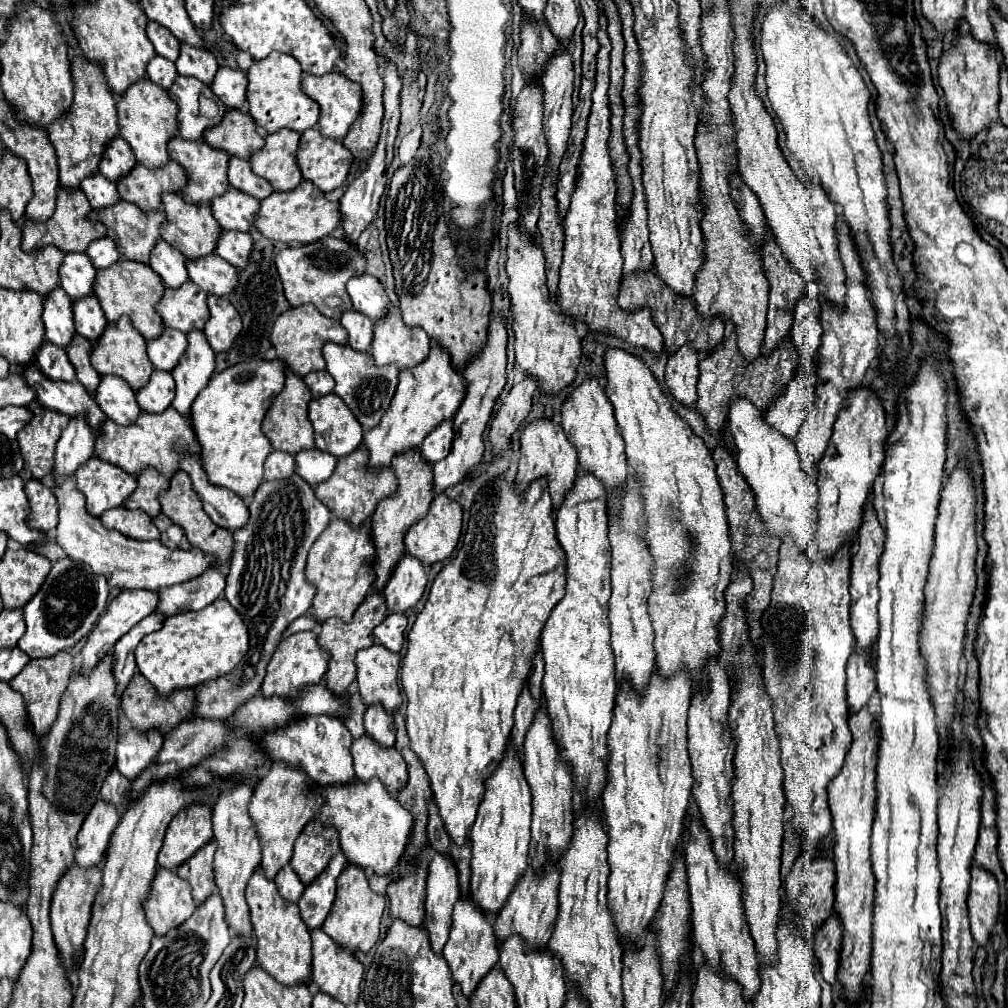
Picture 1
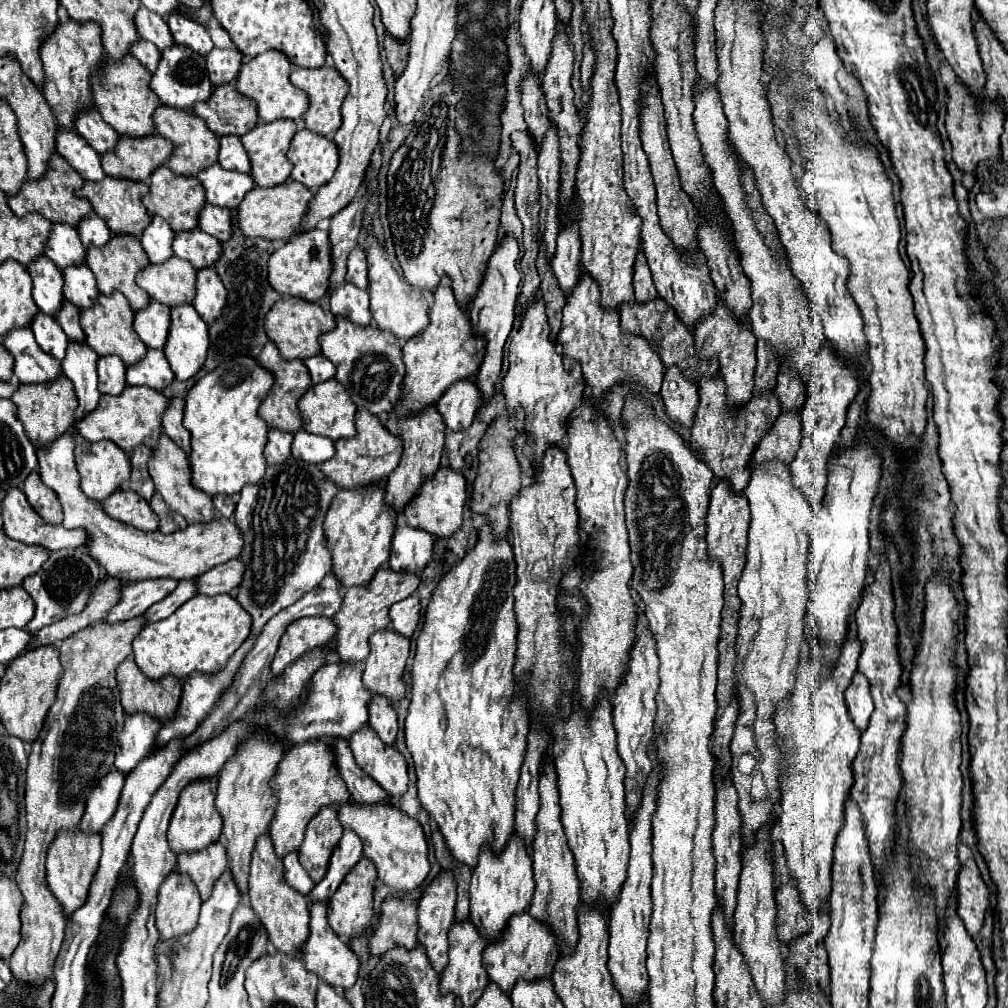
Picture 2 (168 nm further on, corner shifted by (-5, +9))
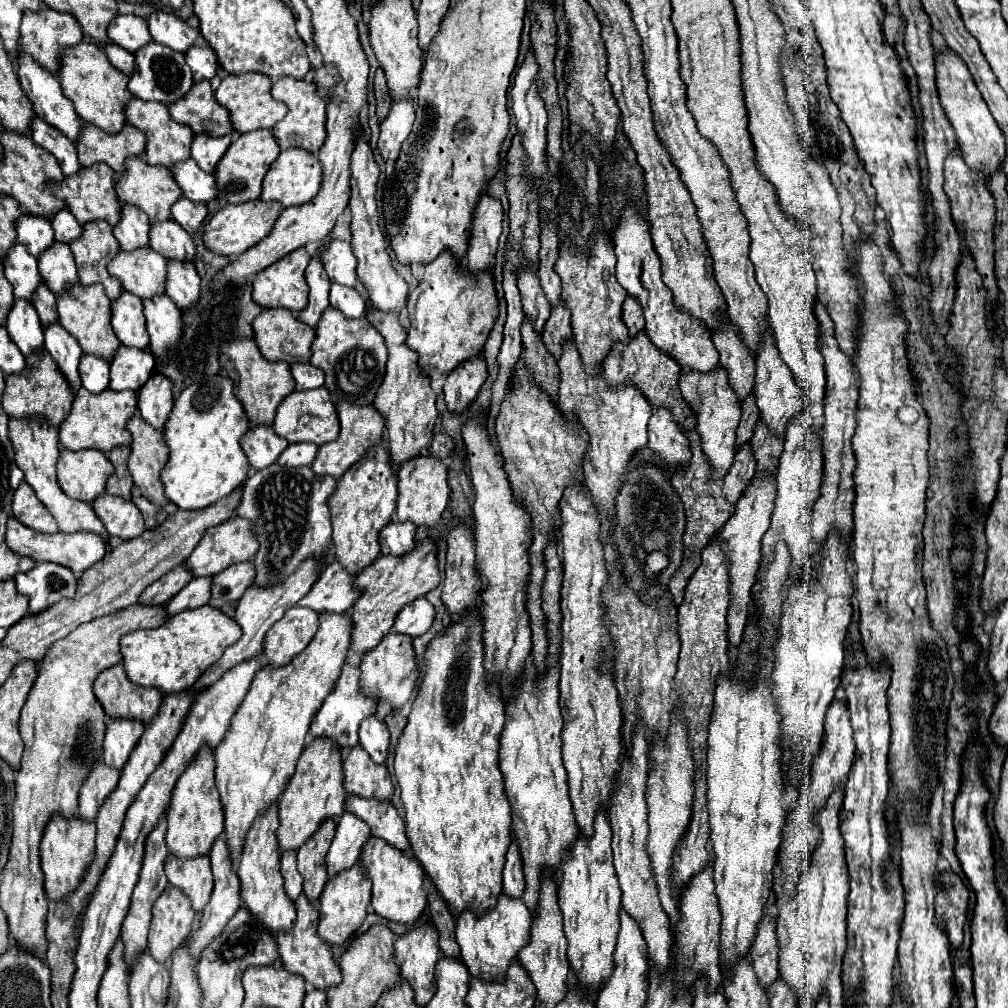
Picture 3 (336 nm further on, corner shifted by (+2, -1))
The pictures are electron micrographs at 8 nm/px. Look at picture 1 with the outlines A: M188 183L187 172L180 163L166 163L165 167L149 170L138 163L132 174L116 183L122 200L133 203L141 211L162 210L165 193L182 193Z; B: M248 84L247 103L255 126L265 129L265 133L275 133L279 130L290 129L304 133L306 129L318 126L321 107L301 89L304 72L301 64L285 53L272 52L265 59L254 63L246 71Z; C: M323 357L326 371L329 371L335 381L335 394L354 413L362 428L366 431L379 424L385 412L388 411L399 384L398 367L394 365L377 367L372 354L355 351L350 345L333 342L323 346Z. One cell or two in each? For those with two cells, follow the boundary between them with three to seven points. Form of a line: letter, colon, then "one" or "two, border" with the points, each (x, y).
A: one
B: one
C: one

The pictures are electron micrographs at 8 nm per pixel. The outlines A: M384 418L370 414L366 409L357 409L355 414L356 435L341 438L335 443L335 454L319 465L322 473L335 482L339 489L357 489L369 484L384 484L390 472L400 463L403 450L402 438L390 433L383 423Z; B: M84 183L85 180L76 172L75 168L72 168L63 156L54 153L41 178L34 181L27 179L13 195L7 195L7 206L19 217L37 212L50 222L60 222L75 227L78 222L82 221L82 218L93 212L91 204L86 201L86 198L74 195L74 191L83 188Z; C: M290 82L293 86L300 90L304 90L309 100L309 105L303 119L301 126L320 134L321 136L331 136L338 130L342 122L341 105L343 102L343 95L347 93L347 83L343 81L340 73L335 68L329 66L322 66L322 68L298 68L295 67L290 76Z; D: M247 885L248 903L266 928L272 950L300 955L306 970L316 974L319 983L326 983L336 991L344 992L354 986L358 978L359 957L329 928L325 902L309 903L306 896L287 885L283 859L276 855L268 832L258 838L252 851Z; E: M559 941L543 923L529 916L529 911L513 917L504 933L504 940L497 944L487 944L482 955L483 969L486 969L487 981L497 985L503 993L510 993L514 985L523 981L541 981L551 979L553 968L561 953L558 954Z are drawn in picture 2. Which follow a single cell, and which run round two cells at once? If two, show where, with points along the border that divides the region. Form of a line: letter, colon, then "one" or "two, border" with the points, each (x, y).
A: one
B: one
C: one
D: two, border (309, 903), (309, 933), (301, 943), (300, 954)
E: one

